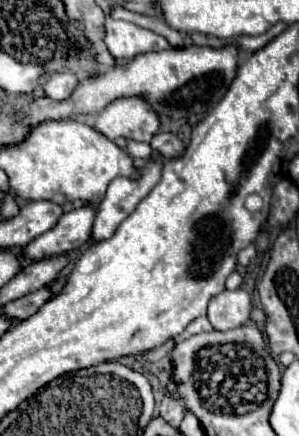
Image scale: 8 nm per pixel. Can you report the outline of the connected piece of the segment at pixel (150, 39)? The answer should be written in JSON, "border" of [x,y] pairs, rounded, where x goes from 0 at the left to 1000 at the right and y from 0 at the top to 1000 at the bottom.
{"border":[[[368,37],[355,41],[355,106],[361,119],[395,138],[395,142],[428,142],[448,128],[475,119],[522,115],[522,78],[508,69],[468,64],[441,50],[415,46],[375,46]]]}

